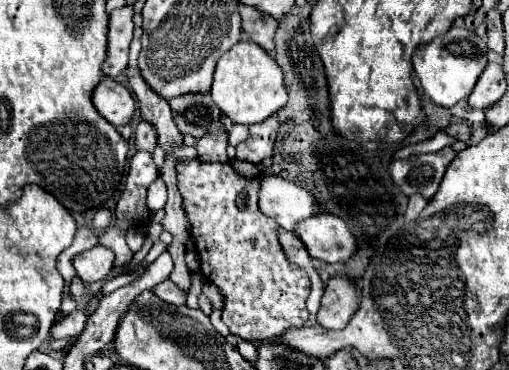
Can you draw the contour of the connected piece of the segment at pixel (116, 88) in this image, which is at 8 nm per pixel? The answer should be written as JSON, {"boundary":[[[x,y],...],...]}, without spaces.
{"boundary":[[[110,77],[100,81],[100,85],[96,87],[96,91],[92,95],[92,101],[94,101],[98,113],[104,115],[114,127],[128,125],[136,111],[132,93]]]}

